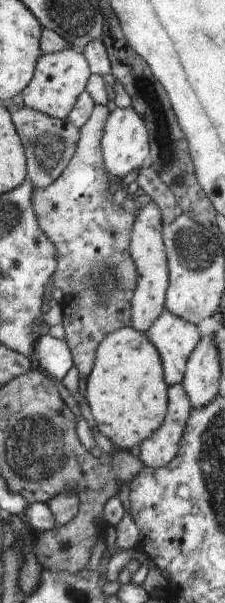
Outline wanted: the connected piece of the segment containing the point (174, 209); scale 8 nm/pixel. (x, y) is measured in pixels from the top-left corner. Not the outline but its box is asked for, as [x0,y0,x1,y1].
[136,163,182,225]

